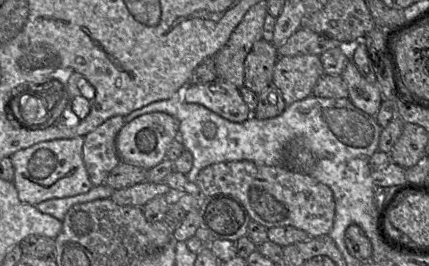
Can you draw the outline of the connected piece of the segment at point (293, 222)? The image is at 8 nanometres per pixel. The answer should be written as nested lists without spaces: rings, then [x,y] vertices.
[[[249,160],[210,165],[195,181],[202,196],[226,195],[237,198],[253,221],[265,226],[292,226],[311,237],[328,235],[333,227],[335,201],[332,190],[308,174],[285,166],[267,166]]]

